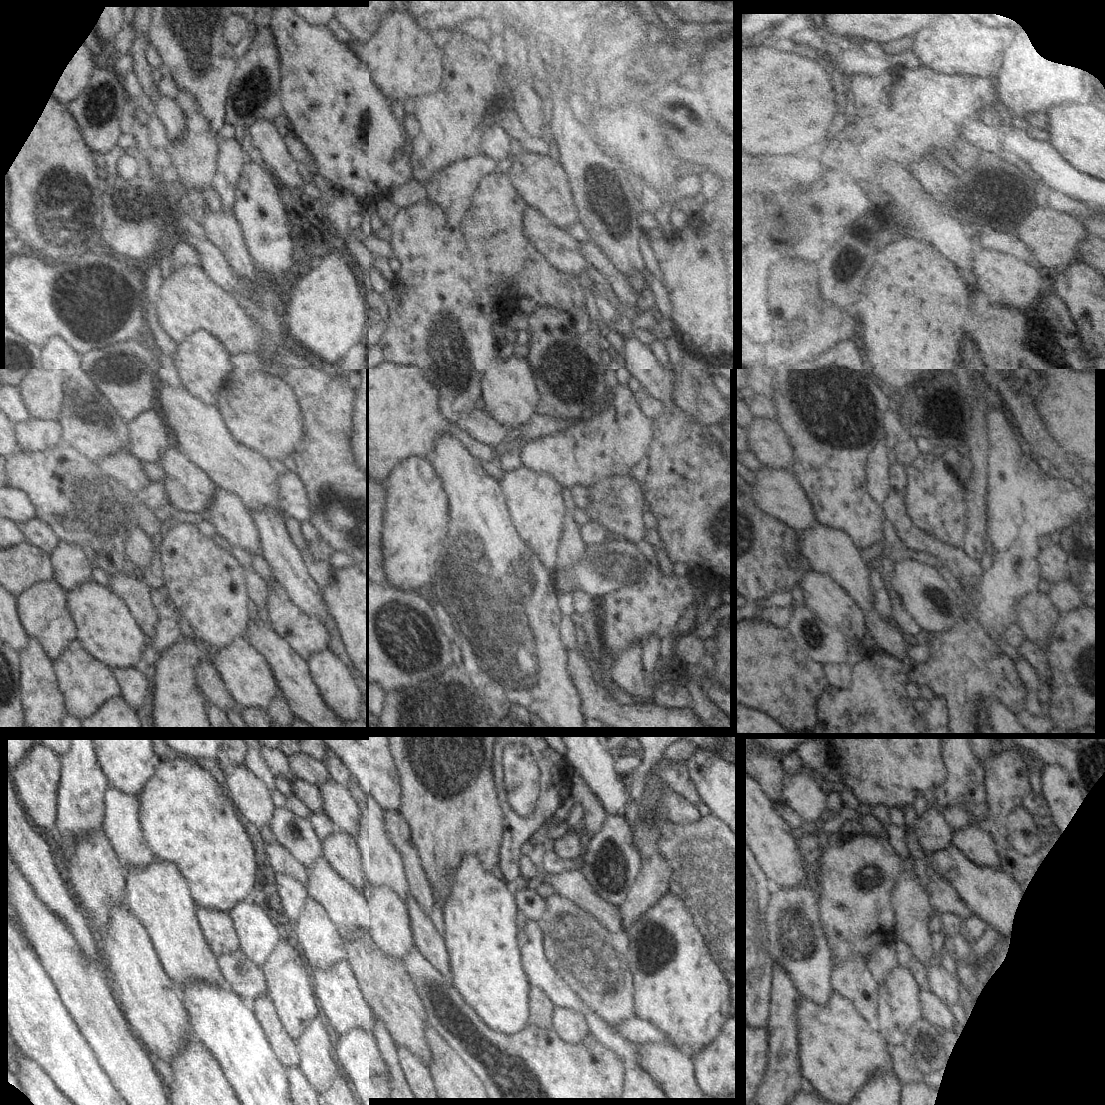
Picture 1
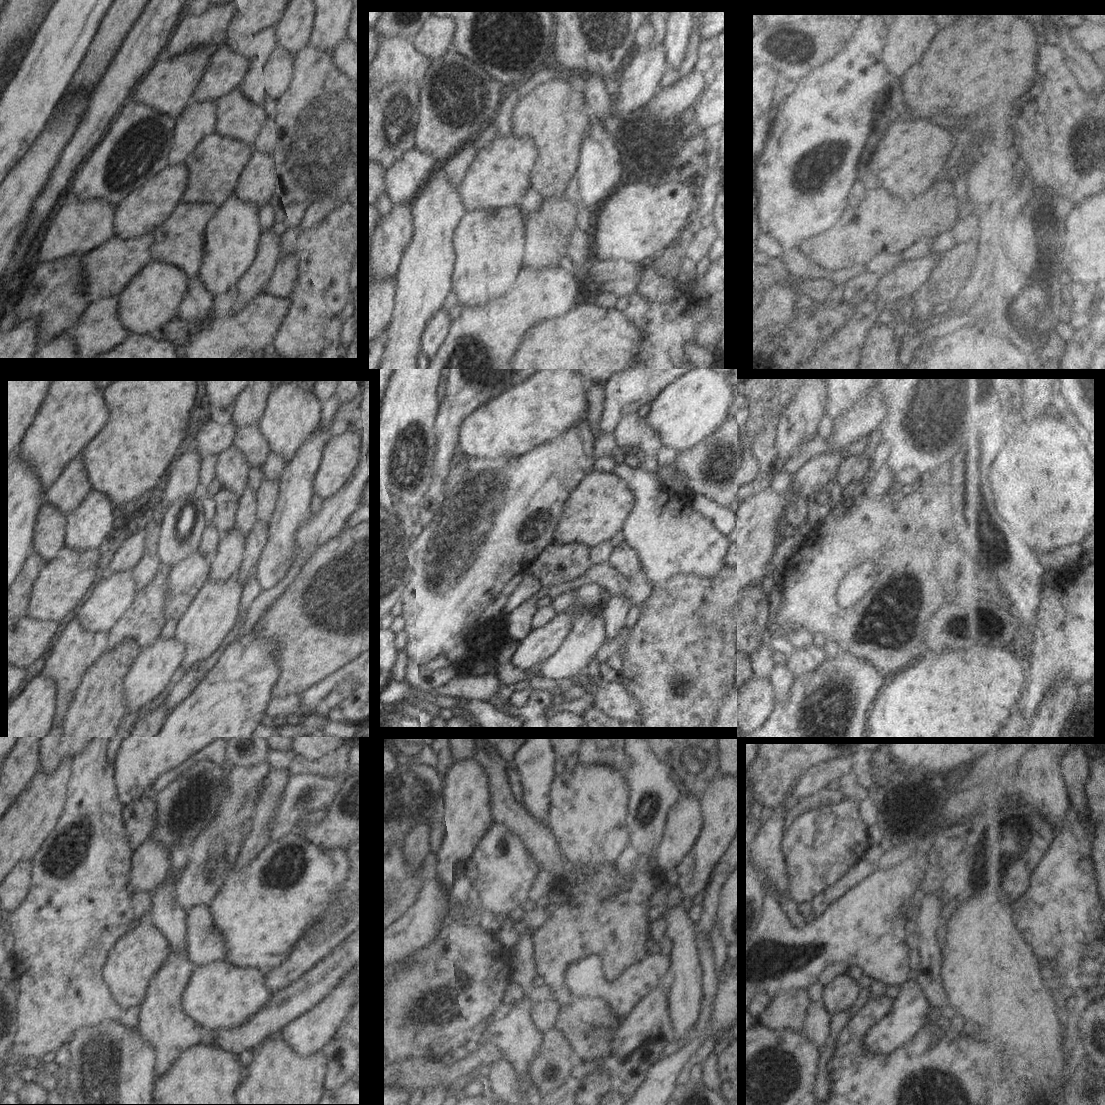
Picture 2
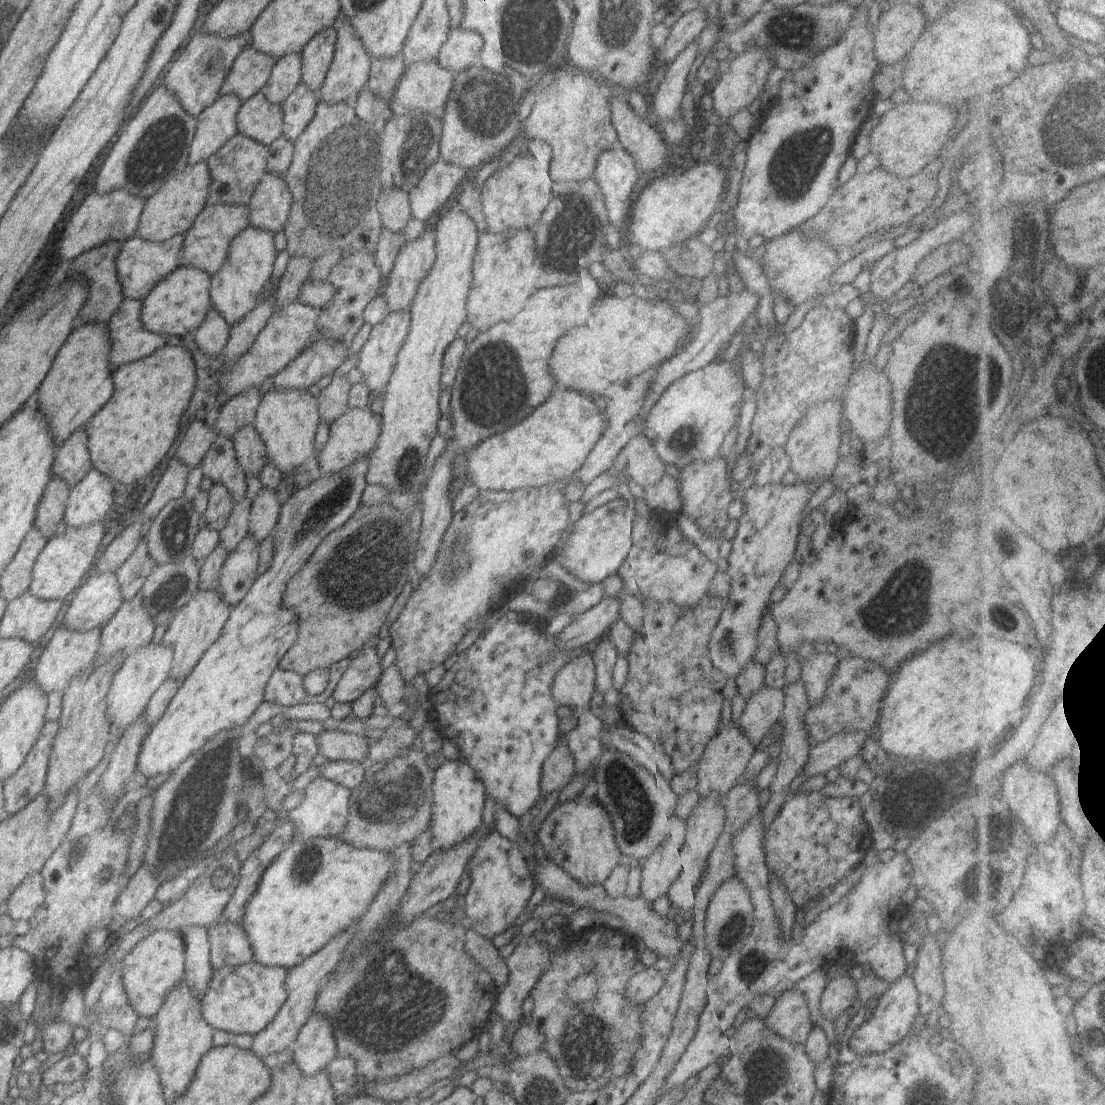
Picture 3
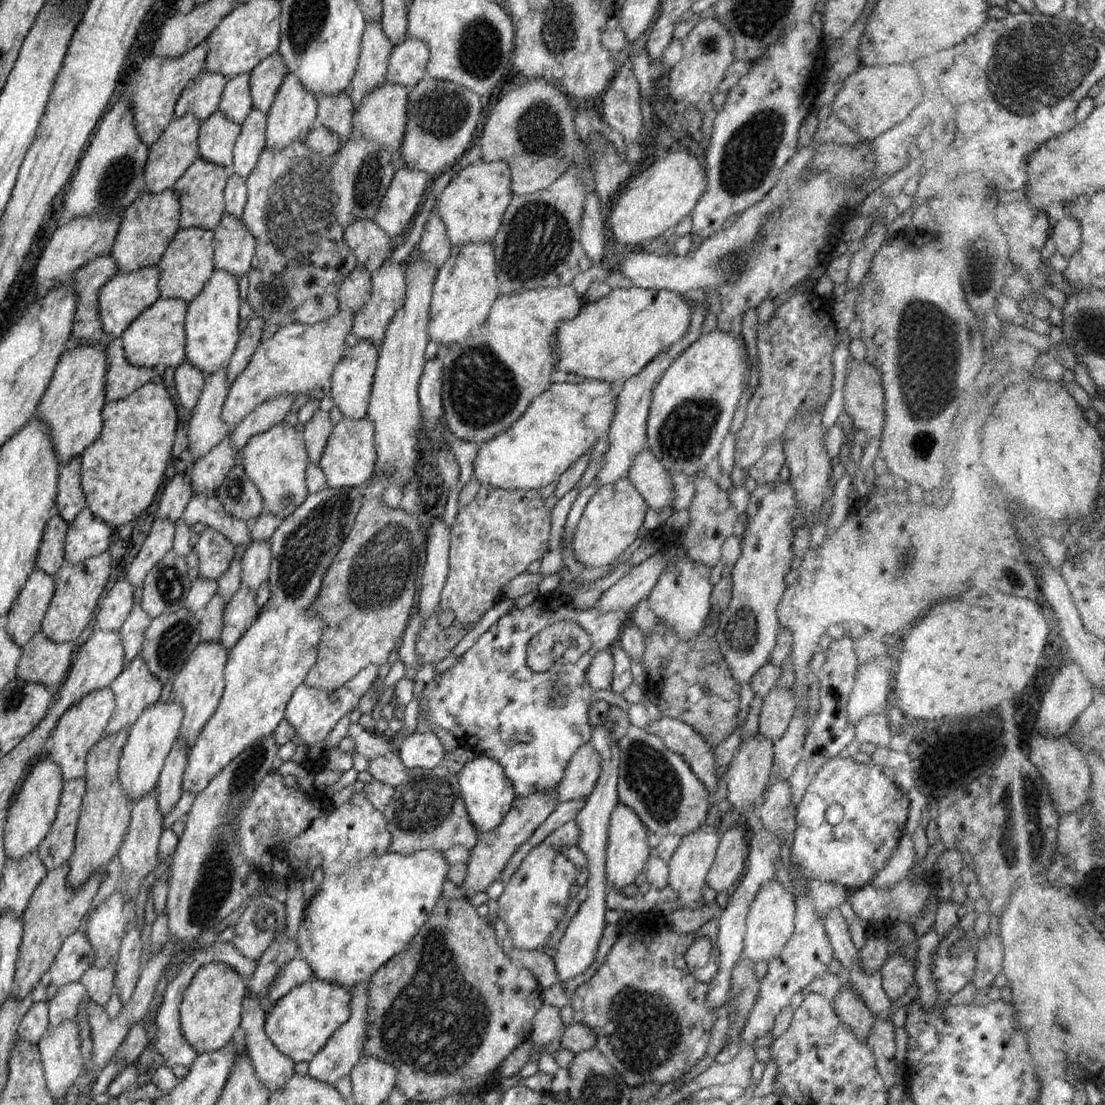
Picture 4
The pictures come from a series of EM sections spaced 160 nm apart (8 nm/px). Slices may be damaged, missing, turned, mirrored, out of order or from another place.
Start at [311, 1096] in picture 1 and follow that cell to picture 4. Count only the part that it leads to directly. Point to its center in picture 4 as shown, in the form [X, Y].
[0, 666]

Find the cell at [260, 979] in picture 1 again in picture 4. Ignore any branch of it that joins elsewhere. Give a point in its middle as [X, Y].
[52, 555]

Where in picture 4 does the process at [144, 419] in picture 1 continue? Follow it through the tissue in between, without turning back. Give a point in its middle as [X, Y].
[401, 203]

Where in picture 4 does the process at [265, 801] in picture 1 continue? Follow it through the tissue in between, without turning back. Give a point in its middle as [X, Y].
[162, 537]

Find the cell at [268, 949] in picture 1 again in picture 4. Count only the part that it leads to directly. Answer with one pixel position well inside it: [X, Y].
[89, 536]

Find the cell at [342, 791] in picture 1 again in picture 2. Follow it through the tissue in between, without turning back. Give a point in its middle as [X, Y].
[229, 557]

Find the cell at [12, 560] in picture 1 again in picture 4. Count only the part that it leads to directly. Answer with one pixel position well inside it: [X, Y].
[218, 135]

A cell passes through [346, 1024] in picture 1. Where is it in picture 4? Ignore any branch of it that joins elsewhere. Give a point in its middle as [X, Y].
[81, 726]

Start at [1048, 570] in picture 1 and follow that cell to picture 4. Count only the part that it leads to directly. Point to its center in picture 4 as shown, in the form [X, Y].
[897, 974]

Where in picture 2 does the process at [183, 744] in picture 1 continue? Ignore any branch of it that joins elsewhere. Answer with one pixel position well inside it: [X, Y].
[210, 351]

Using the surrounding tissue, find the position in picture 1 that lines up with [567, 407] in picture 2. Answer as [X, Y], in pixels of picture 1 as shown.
[444, 469]

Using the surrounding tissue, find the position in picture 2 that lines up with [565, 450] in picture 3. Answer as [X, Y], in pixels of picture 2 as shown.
[572, 421]

